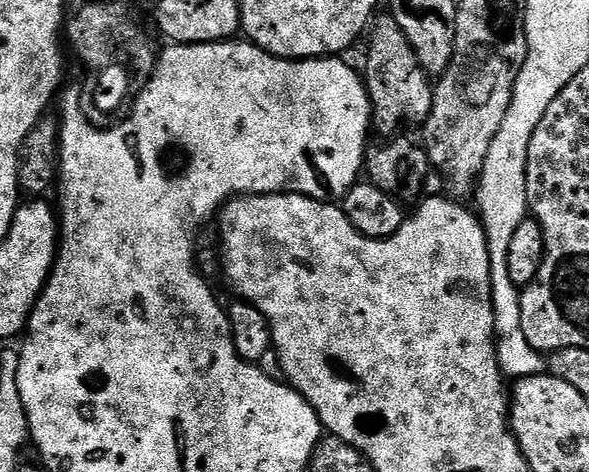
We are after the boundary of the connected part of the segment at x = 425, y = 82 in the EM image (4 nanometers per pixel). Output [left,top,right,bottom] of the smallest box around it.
[363,17,434,137]

